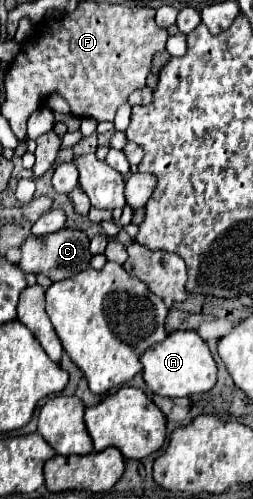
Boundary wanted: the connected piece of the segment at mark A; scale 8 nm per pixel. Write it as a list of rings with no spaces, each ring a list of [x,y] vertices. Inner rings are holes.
[[[181,330],[167,334],[161,344],[145,350],[141,356],[143,380],[153,394],[167,398],[181,398],[191,394],[207,392],[217,382],[217,366],[205,344],[205,340],[195,330]]]

